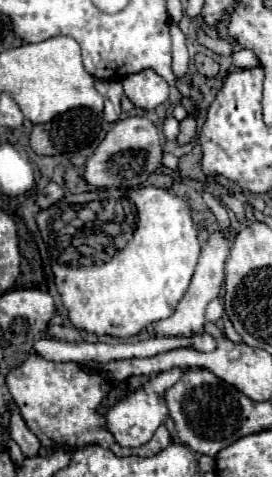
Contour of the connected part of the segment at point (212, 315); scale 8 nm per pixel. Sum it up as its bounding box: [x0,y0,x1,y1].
[205,298,223,322]

